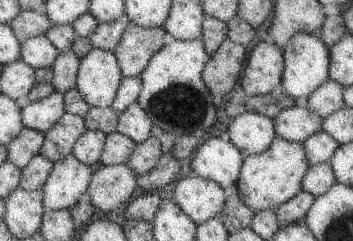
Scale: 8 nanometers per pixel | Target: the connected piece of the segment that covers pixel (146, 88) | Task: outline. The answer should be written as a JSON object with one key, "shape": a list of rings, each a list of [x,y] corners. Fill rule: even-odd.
{"shape":[[[199,39],[174,40],[163,45],[138,75],[141,88],[135,102],[146,113],[152,127],[168,131],[175,137],[192,135],[198,141],[207,140],[206,133],[216,121],[216,107],[212,104],[212,94],[201,79],[201,71],[209,55]]]}

